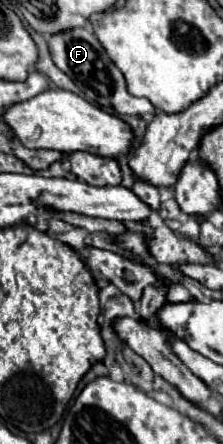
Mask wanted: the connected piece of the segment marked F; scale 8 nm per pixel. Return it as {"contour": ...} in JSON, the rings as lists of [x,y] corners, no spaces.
{"contour":[[[75,27],[71,31],[59,31],[59,35],[51,35],[49,51],[51,51],[53,63],[75,81],[75,85],[81,89],[87,101],[97,103],[105,109],[111,109],[119,115],[143,115],[147,111],[153,111],[153,105],[147,99],[135,97],[127,91],[123,73],[115,67],[115,63],[101,47],[99,39],[87,27]]]}

